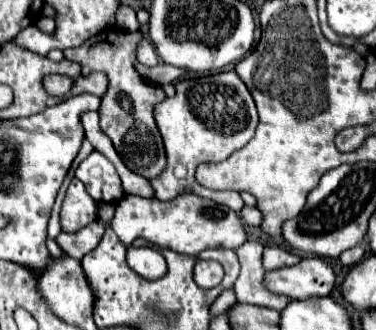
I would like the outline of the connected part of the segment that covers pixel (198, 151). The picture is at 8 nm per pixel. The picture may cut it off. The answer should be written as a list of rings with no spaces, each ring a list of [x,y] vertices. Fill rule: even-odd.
[[[235,71],[199,77],[199,79],[185,79],[175,83],[175,97],[167,97],[163,103],[155,107],[155,121],[161,131],[165,153],[167,153],[167,167],[163,169],[161,177],[149,179],[153,185],[155,197],[161,201],[177,197],[177,193],[189,191],[201,197],[207,197],[215,203],[221,203],[233,211],[243,207],[239,193],[235,191],[213,191],[195,181],[195,169],[201,161],[223,161],[237,149],[245,147],[249,139],[255,135],[257,129],[257,109],[253,97],[245,83],[239,79]]]

